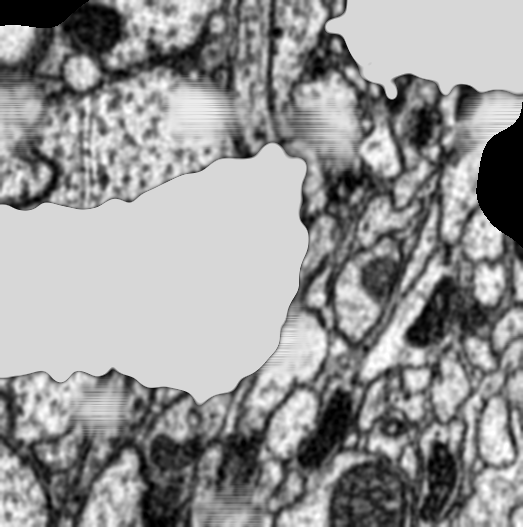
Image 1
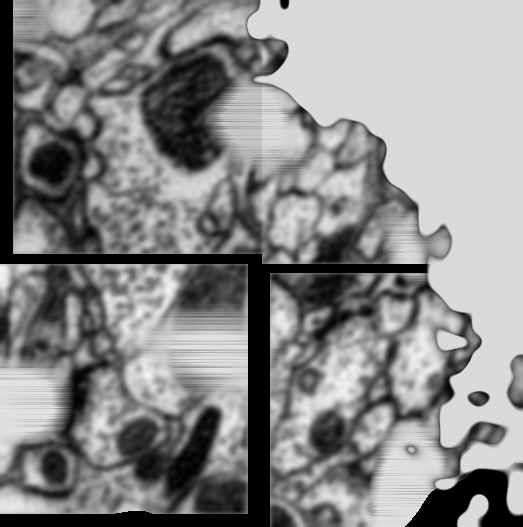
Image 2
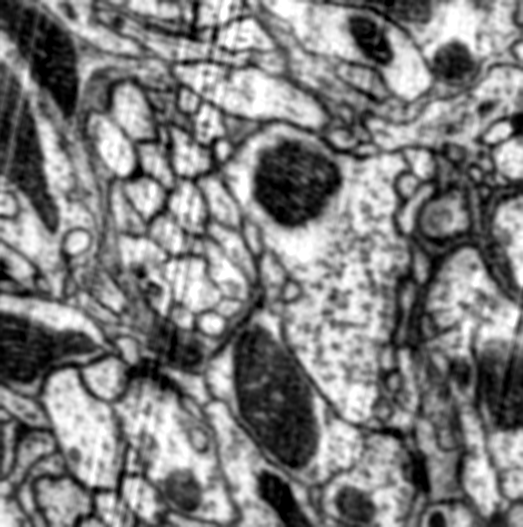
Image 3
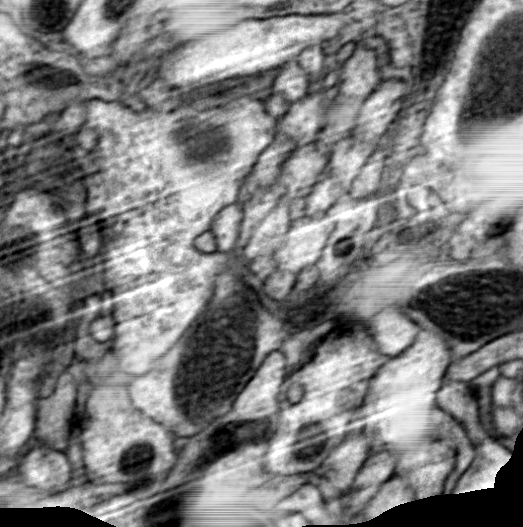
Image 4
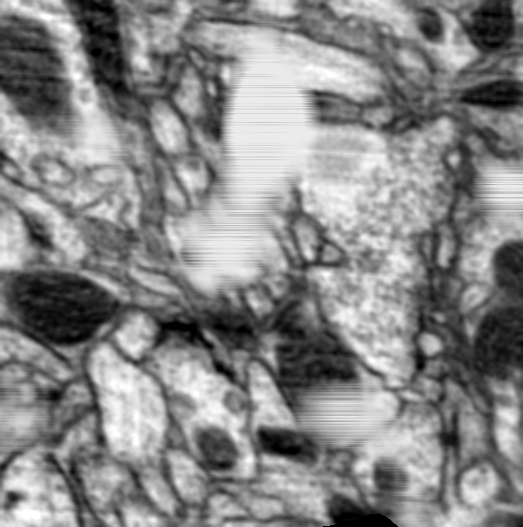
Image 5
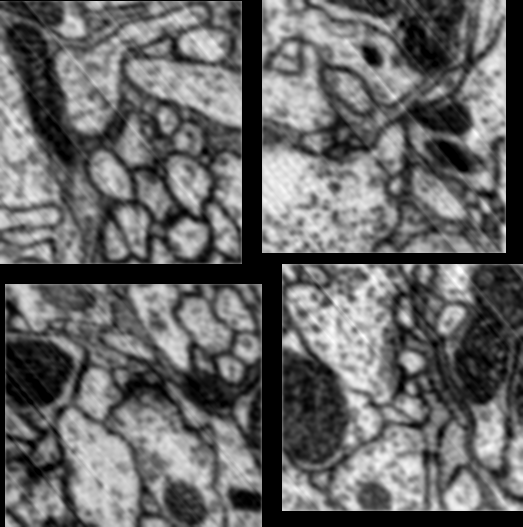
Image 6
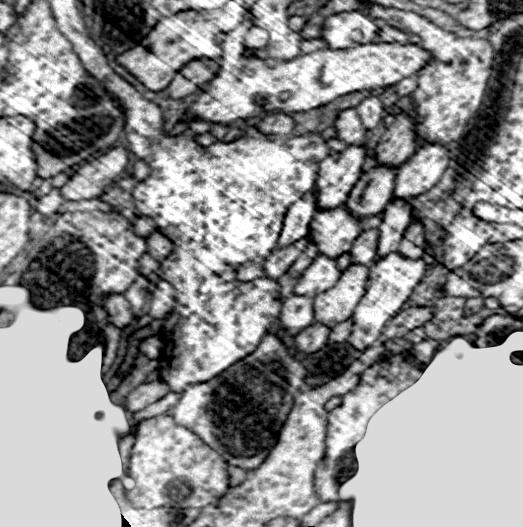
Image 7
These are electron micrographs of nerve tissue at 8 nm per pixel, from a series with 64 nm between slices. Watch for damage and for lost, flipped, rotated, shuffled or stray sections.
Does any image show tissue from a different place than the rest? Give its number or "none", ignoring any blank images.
1

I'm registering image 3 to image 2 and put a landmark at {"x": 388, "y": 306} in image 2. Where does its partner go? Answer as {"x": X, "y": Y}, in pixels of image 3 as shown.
{"x": 112, "y": 372}

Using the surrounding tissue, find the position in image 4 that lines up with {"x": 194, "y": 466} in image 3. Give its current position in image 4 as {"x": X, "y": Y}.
{"x": 298, "y": 420}

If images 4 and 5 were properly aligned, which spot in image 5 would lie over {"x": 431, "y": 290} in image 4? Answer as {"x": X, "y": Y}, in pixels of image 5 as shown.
{"x": 102, "y": 294}

